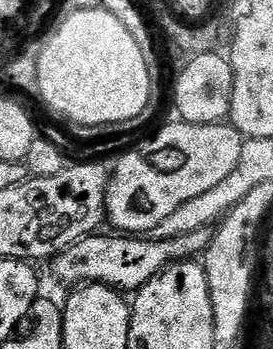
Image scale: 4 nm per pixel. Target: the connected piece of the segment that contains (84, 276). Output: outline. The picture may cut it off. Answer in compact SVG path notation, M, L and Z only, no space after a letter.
M198 228L198 232L186 232L186 236L177 238L157 238L155 236L116 236L120 238L111 238L110 235L104 233L97 232L91 238L78 240L70 248L66 248L61 254L56 255L54 265L56 265L58 281L65 282L68 288L75 287L77 284L99 284L110 286L121 292L135 292L146 284L150 284L150 280L154 280L154 276L158 276L175 262L199 259L212 242L213 235L213 231L209 228Z

